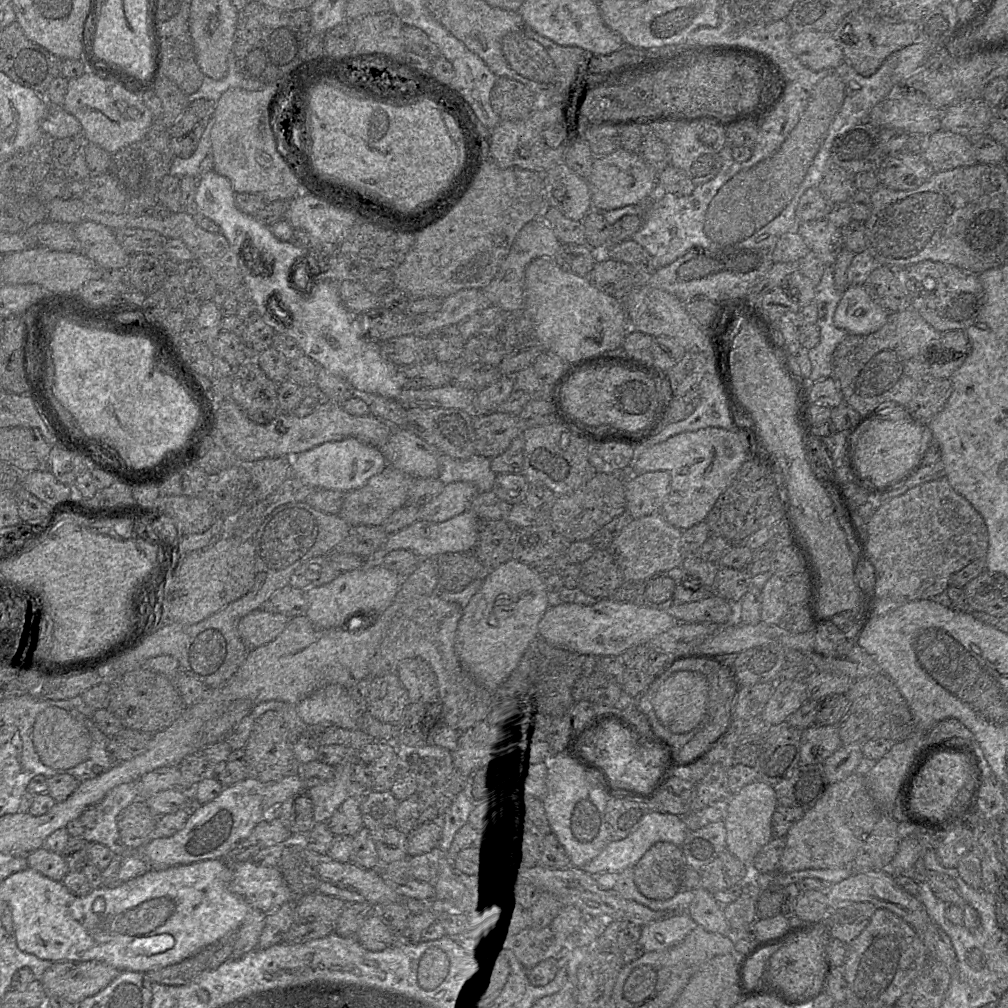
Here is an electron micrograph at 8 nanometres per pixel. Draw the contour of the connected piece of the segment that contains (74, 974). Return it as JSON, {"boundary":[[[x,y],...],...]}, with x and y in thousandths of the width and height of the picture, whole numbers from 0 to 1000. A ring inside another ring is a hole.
{"boundary":[[[98,953],[53,954],[39,972],[46,988],[59,988],[73,997],[106,978],[119,963]]]}

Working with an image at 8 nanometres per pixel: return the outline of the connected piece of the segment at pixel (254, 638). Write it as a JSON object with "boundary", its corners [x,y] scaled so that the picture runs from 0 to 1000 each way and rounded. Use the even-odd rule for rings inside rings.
{"boundary":[[[254,604],[237,616],[236,627],[242,639],[251,644],[272,635],[282,625],[287,614],[266,604]]]}

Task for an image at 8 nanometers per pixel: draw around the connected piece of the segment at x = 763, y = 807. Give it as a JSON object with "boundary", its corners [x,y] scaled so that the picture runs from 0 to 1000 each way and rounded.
{"boundary":[[[750,775],[737,781],[722,793],[722,804],[717,813],[721,830],[721,844],[744,860],[753,844],[768,830],[765,813],[772,800],[768,781]]]}

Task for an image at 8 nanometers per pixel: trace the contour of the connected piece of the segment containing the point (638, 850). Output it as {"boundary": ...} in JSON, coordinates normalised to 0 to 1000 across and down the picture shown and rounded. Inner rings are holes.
{"boundary":[[[643,805],[634,820],[620,832],[604,835],[599,842],[577,862],[587,869],[596,866],[614,866],[620,862],[628,862],[638,848],[652,835],[663,835],[676,840],[683,822],[677,810],[670,808]]]}

